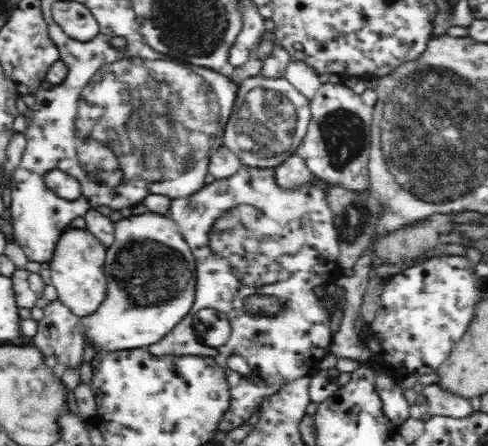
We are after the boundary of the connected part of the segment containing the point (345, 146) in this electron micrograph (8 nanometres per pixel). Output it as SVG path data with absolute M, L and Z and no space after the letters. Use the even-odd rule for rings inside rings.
M324 83L310 99L309 129L298 145L296 155L306 161L313 181L324 186L340 186L353 193L370 191L370 125L374 107L363 103L349 86Z

